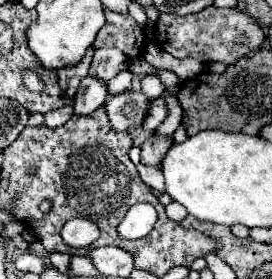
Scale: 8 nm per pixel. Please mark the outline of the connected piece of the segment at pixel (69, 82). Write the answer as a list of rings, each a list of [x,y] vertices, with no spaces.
[[[90,46],[90,50],[86,50],[86,54],[84,54],[82,62],[78,62],[78,66],[68,66],[66,70],[60,70],[58,72],[58,82],[60,82],[62,90],[68,96],[74,96],[74,92],[80,86],[80,80],[88,76],[88,68],[90,68],[90,62],[92,62],[92,54],[94,54],[94,46]]]

